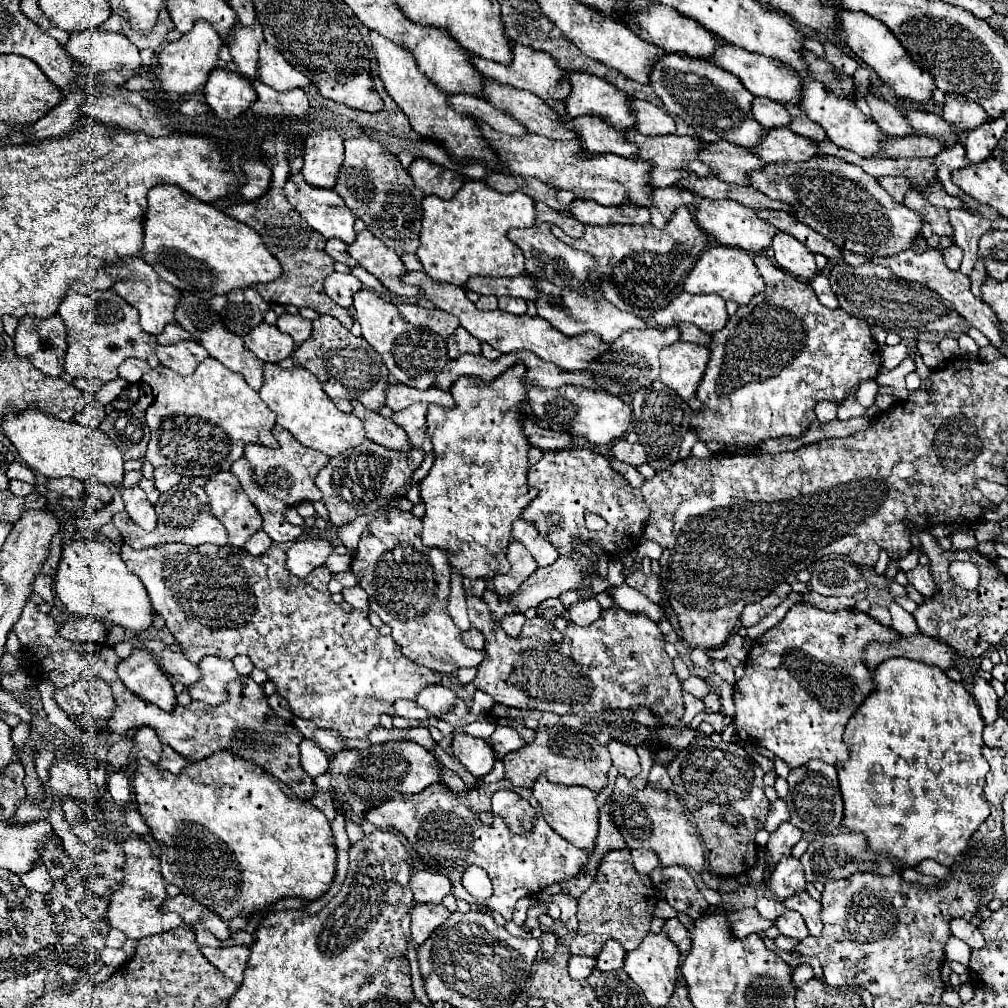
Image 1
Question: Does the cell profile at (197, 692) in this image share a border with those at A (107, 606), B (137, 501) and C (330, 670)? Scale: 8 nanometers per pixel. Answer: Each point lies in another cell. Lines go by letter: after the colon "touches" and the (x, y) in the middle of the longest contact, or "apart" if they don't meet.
A: apart
B: apart
C: touches (215, 656)

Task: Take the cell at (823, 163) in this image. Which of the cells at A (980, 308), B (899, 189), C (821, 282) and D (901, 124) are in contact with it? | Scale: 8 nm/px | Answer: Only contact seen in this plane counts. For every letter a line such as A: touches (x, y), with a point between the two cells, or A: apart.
A: touches (898, 252)
B: touches (888, 192)
C: apart
D: apart

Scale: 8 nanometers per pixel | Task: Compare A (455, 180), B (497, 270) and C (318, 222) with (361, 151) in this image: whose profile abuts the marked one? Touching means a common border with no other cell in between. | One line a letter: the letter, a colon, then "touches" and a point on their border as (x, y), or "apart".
A: touches (414, 184)
B: touches (420, 224)
C: touches (344, 202)

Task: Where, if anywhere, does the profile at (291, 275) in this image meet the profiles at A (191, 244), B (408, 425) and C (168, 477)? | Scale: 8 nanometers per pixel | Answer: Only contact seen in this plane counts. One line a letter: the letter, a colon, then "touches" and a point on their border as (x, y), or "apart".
A: touches (263, 244)
B: apart
C: apart

